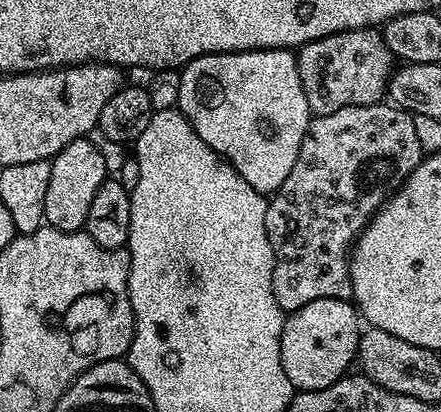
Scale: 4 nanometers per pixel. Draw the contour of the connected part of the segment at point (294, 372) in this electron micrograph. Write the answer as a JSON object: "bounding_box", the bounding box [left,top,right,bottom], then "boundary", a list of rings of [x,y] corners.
{"bounding_box":[281,299,362,391],"boundary":[[[343,299],[311,301],[292,312],[286,318],[281,334],[281,364],[294,388],[318,391],[342,379],[357,359],[362,330],[356,306]]]}

